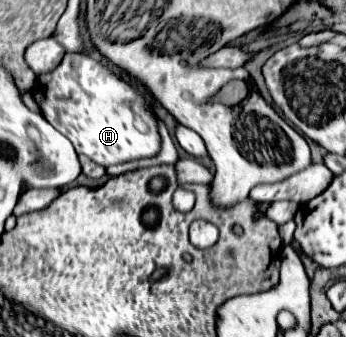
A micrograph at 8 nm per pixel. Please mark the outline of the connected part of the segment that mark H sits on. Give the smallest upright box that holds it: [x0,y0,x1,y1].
[33,53,161,167]

